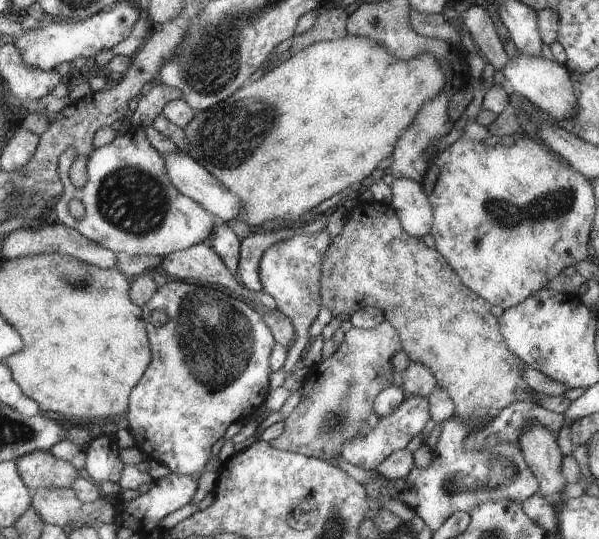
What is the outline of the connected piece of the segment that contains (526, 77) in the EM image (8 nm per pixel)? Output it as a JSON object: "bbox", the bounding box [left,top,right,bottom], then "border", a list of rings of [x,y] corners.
{"bbox":[502,55,578,121],"border":[[[517,55],[517,58],[508,60],[505,68],[502,70],[505,75],[505,86],[510,92],[517,93],[524,99],[530,101],[535,108],[541,110],[543,113],[550,115],[555,121],[569,121],[574,112],[578,109],[578,95],[574,91],[573,75],[568,68],[563,64],[557,64],[544,57],[535,57],[529,55]]]}

